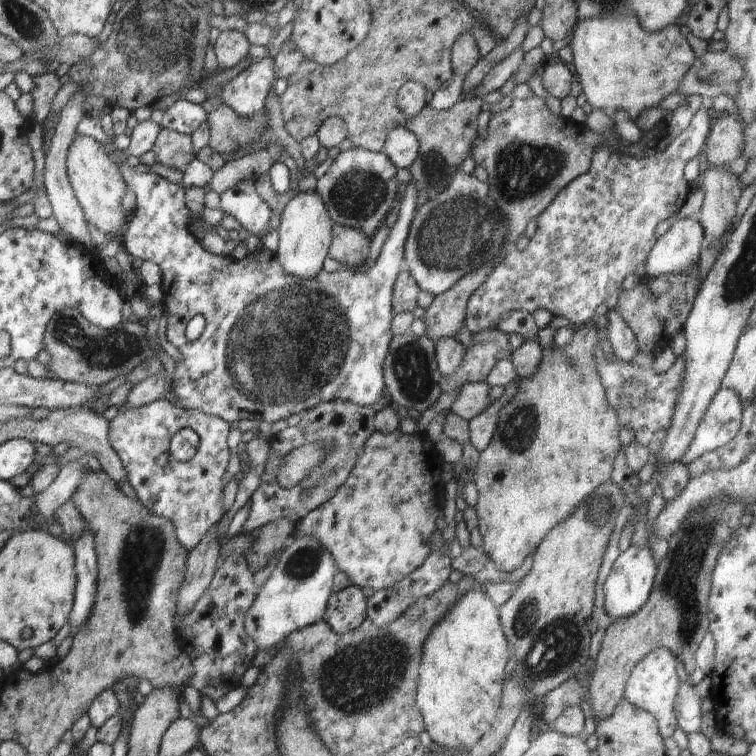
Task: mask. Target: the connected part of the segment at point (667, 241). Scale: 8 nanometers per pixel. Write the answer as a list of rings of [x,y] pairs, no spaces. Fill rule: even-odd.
[[[697,217],[676,218],[669,229],[656,240],[646,258],[645,276],[678,276],[697,266],[705,238]]]

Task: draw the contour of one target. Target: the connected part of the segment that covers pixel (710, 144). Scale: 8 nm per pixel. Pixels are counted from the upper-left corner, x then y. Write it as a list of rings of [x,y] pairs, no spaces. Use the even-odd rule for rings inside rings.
[[[725,113],[712,122],[705,142],[707,160],[711,164],[730,164],[740,158],[744,148],[743,126],[735,114]]]

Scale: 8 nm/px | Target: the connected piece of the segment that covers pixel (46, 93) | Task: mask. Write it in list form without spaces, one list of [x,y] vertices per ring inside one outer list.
[[[56,72],[32,76],[34,88],[30,90],[30,94],[34,100],[32,116],[37,122],[44,123],[46,116],[51,112],[52,100],[58,94],[63,84]]]

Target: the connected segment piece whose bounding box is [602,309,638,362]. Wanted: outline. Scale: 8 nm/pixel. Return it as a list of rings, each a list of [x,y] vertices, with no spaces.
[[[615,309],[607,312],[607,320],[607,328],[602,332],[602,336],[610,341],[613,354],[618,359],[629,362],[638,353],[634,332]]]

